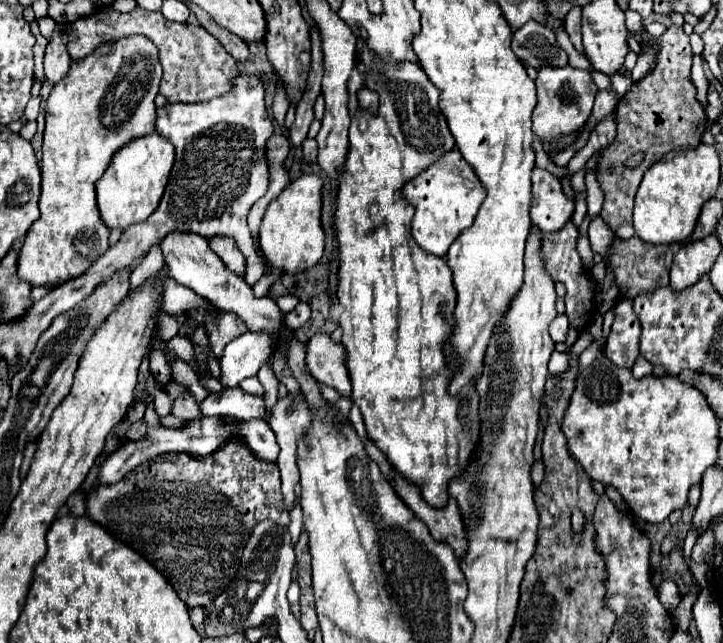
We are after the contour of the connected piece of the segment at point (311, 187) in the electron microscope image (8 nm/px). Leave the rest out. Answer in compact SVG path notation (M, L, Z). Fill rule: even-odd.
M301 175L269 203L259 227L259 247L271 267L287 273L299 273L317 265L317 261L323 257L325 231L321 227L321 189L323 179L319 175Z

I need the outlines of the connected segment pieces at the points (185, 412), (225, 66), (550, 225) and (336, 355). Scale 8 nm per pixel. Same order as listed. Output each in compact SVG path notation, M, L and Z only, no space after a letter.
M189 391L183 393L179 399L175 399L171 413L173 413L175 417L181 417L181 419L187 419L187 421L197 419L197 417L203 415L201 409L199 409L199 403L195 401L195 397L193 397Z
M135 7L131 13L117 13L117 11L101 11L91 17L81 17L67 27L69 35L69 55L71 59L79 61L81 57L89 55L97 45L127 37L127 35L145 35L149 37L161 53L163 65L163 79L161 79L161 95L167 101L183 101L183 103L199 103L231 89L233 79L239 75L235 59L223 49L223 45L207 33L203 27L187 25L187 23L173 23L167 21L161 13L151 13L141 7Z
M535 167L531 175L533 183L533 201L531 201L531 221L547 233L555 233L571 219L575 201L563 193L561 181L549 171Z
M313 335L307 343L307 367L309 373L325 385L331 385L339 391L339 395L351 395L351 381L349 373L343 363L345 349L341 343L335 343L329 335Z

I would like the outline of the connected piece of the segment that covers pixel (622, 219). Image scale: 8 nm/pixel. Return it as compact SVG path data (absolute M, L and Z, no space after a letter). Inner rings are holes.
M671 25L667 33L659 39L653 39L649 33L641 35L657 45L655 69L645 79L633 83L631 91L619 99L615 111L617 137L609 147L603 149L603 157L595 169L601 189L605 193L601 217L613 231L617 231L619 225L631 221L633 197L645 171L675 149L697 147L701 143L701 135L707 125L707 115L701 103L695 99L695 87L689 79L693 59L689 35L683 31L683 27L677 25ZM639 151L643 153L643 161L635 169L627 169L623 163Z

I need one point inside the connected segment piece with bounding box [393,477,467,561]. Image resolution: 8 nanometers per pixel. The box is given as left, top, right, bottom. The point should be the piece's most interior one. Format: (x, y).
(445, 524)

